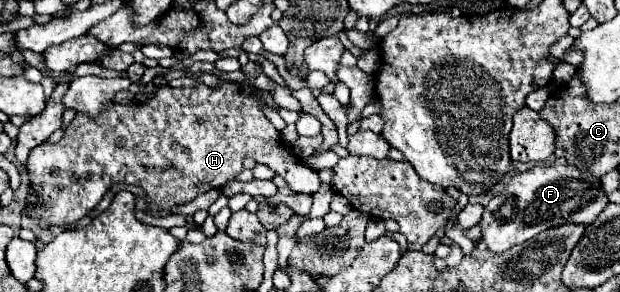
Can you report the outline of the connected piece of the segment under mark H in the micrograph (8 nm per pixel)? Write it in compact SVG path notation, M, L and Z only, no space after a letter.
M225 82L223 86L217 88L209 88L205 84L197 88L161 86L146 102L139 102L133 106L125 104L107 106L107 110L103 110L103 114L99 114L95 122L91 122L91 118L83 118L81 114L77 114L59 144L43 142L29 154L27 160L29 180L31 186L39 192L41 200L45 202L43 206L35 206L33 214L45 218L49 226L71 228L71 224L81 220L87 214L87 210L95 208L101 202L101 196L115 182L139 184L141 188L147 190L147 202L151 204L153 212L169 210L177 204L191 202L193 198L211 188L225 186L229 180L241 174L245 158L253 158L261 164L271 166L281 178L287 180L291 190L301 194L315 194L321 188L319 172L305 166L299 158L295 158L295 154L289 154L285 150L281 134L265 118L261 106L263 102L251 96L247 84L245 90L241 92L241 84Z

